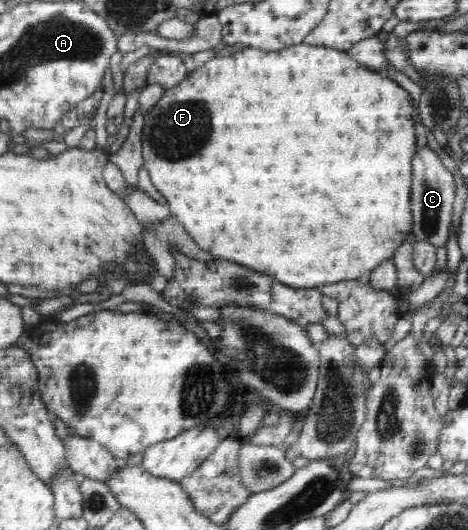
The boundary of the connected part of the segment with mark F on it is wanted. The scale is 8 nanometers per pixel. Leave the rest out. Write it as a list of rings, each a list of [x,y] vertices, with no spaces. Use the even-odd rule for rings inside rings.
[[[307,43],[291,46],[286,49],[275,50],[269,52],[260,48],[245,47],[240,52],[235,52],[229,56],[214,56],[206,63],[199,66],[191,72],[185,80],[179,82],[177,86],[165,90],[162,98],[148,110],[145,117],[144,127],[142,130],[142,149],[144,158],[144,167],[148,170],[153,186],[165,197],[170,207],[171,213],[177,217],[179,222],[187,228],[187,232],[191,234],[191,238],[195,242],[199,242],[199,248],[211,252],[214,256],[221,256],[227,260],[233,260],[237,264],[255,268],[261,274],[271,274],[275,276],[275,280],[279,280],[287,286],[298,289],[299,287],[313,288],[329,283],[336,283],[342,280],[353,280],[365,278],[371,270],[379,266],[380,262],[392,258],[394,252],[402,245],[403,239],[411,233],[413,224],[413,214],[410,209],[410,190],[411,190],[411,158],[417,152],[417,144],[415,143],[415,135],[419,131],[413,121],[416,114],[415,109],[411,106],[412,101],[407,93],[398,83],[389,79],[383,72],[367,69],[359,64],[348,51],[337,50],[326,46],[311,46]]]

